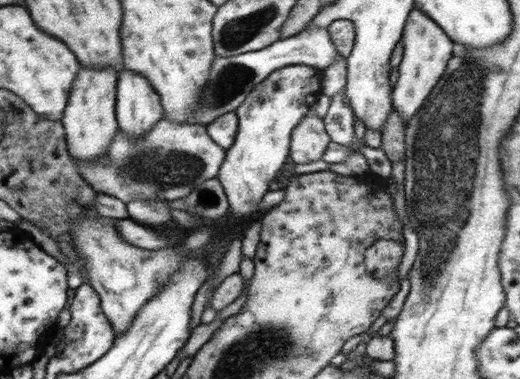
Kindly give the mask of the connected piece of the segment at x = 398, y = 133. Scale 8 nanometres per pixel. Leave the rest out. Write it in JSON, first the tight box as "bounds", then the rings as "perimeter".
{"bounds":[381,111,405,163],"perimeter":[[[390,111],[388,119],[381,131],[382,147],[386,157],[392,163],[396,161],[405,161],[405,122],[396,111]]]}

